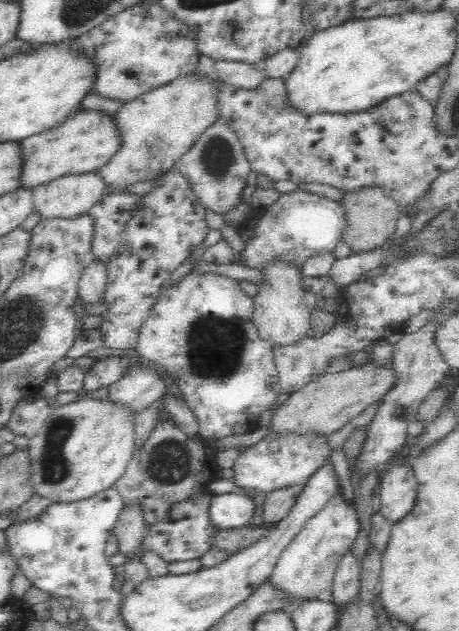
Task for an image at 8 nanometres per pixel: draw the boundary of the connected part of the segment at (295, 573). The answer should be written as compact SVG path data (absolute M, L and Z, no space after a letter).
M342 491L332 495L317 515L311 516L297 535L280 553L279 561L271 573L271 582L283 590L289 590L300 601L319 599L325 591L331 591L335 570L341 559L351 551L359 535L359 516L353 499L347 501Z

